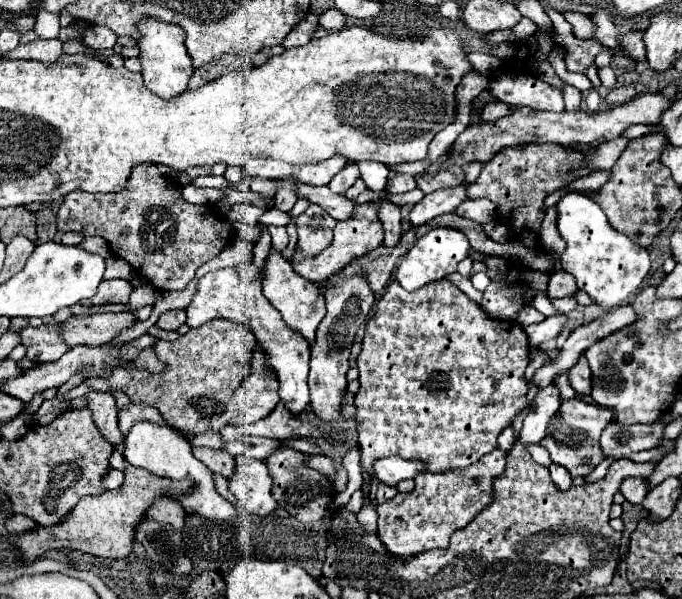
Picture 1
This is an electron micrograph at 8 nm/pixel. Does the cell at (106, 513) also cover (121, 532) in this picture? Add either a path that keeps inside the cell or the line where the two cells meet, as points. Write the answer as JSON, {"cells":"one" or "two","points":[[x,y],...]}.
{"cells":"one","points":[[111,523]]}

